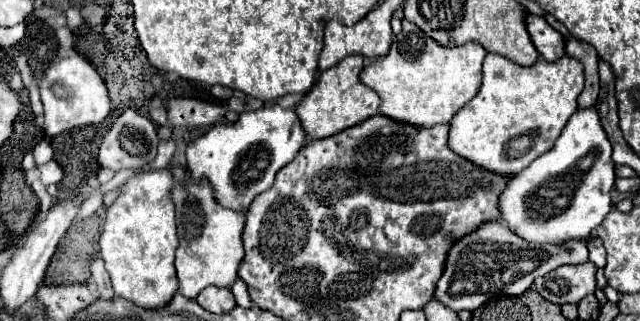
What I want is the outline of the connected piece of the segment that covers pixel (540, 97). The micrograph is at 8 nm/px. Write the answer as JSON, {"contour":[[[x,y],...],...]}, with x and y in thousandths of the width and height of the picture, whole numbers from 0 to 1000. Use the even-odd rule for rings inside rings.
{"contour":[[[763,165],[756,184],[753,271],[703,377],[700,452],[709,477],[738,502],[738,514],[800,558],[838,489],[866,458],[866,439],[903,333],[900,308],[909,277],[913,215],[888,171],[869,196],[844,178],[831,209],[813,209],[791,178]],[[816,421],[831,433],[831,452],[819,477],[797,458],[797,439]]]}

